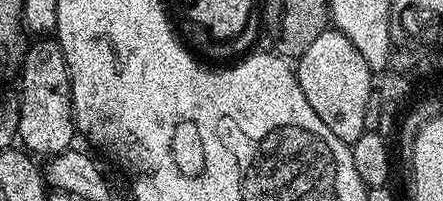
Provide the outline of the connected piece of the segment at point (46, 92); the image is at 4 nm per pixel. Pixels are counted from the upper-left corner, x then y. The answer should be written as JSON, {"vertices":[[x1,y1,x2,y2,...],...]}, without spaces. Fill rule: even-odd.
{"vertices":[[55,40,33,41,20,67,19,82,19,145,33,156,51,156,69,149,76,134,76,123,72,120,72,81,60,43]]}

